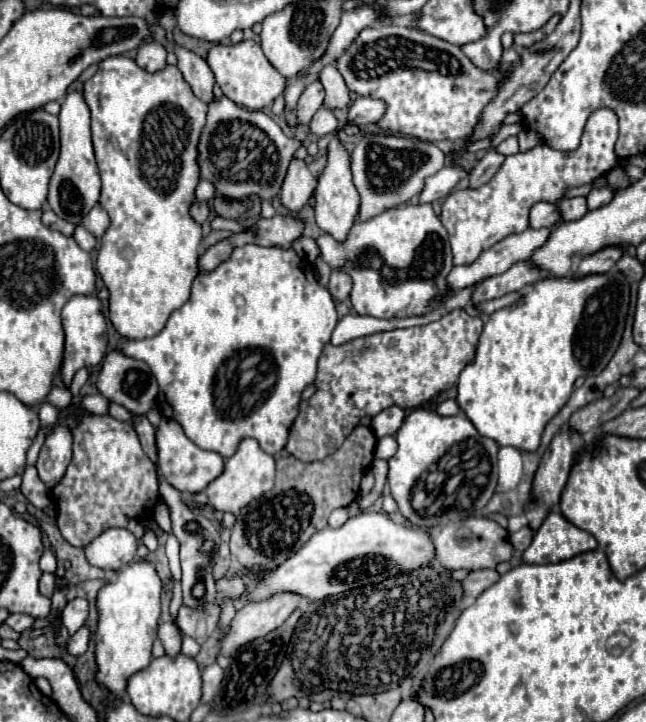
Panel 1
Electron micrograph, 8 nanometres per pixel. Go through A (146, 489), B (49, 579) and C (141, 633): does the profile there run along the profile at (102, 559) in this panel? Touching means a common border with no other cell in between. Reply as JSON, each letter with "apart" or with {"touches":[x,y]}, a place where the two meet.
{"A":{"touches":[101,532]},"B":"apart","C":{"touches":[124,565]}}

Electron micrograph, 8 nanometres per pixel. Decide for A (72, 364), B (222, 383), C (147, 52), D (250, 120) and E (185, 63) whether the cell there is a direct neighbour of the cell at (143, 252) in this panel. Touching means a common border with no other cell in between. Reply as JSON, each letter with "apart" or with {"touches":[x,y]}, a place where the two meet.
{"A":{"touches":[106,312]},"B":{"touches":[168,317]},"C":{"touches":[144,69]},"D":{"touches":[198,143]},"E":{"touches":[190,86]}}

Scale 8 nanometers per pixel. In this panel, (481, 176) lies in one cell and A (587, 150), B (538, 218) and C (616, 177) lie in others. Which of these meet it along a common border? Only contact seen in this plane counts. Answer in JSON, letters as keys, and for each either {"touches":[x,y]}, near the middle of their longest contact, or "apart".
{"A":{"touches":[491,178]},"B":"apart","C":"apart"}

